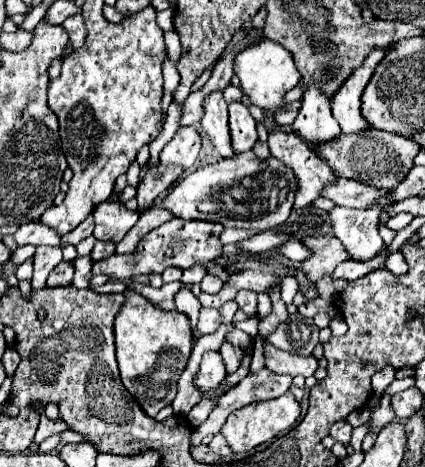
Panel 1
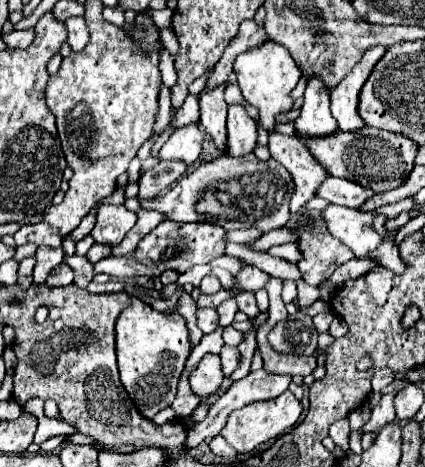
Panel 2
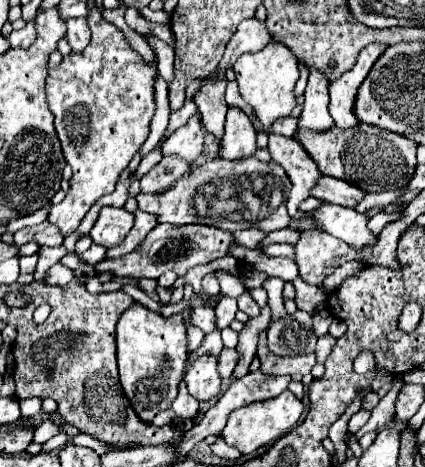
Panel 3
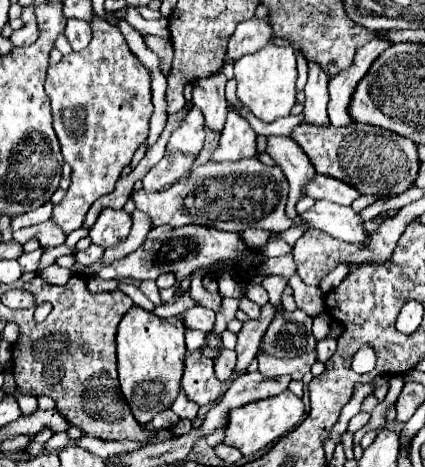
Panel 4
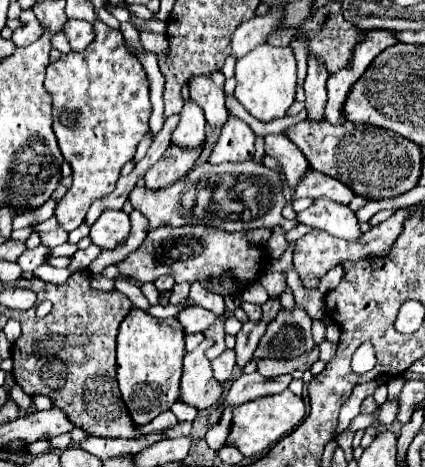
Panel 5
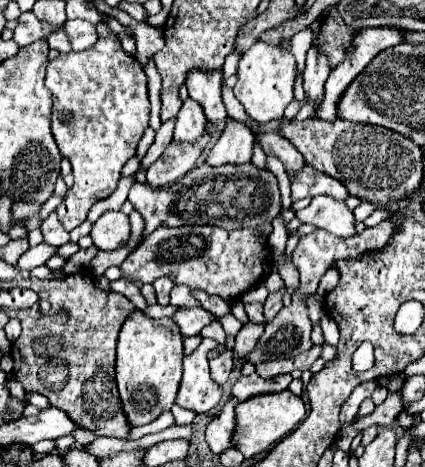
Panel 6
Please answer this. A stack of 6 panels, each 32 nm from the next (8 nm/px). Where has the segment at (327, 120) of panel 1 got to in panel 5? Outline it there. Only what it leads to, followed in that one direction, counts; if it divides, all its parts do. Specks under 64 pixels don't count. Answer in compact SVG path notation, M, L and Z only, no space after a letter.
M308 56L308 76L304 84L304 92L306 92L304 104L306 104L308 120L316 120L316 122L324 120L324 104L328 100L326 80L328 80L328 72L324 64L318 58Z

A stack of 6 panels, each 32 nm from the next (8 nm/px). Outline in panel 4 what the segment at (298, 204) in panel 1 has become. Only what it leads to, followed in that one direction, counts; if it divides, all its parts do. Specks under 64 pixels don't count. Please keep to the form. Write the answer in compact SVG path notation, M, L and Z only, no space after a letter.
M268 136L266 152L284 170L290 182L286 216L296 218L296 204L304 196L304 184L308 184L308 180L316 176L314 164L308 160L306 152L288 136Z

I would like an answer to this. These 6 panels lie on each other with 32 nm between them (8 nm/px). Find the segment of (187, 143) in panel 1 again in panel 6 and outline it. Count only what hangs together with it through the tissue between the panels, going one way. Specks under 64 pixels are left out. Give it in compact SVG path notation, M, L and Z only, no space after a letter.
M188 98L182 106L182 110L178 112L174 140L196 142L204 134L204 126L206 126L206 116L204 116L200 104L196 104L192 98Z

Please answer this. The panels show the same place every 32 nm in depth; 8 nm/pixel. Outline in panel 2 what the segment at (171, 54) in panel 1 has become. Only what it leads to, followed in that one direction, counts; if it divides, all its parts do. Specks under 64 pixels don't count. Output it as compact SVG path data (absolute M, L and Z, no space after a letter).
M162 28L162 30L160 30L160 38L162 38L164 46L168 48L168 52L176 58L176 56L178 56L178 48L180 48L180 44L178 44L178 38L176 38L174 30L172 30L172 28Z

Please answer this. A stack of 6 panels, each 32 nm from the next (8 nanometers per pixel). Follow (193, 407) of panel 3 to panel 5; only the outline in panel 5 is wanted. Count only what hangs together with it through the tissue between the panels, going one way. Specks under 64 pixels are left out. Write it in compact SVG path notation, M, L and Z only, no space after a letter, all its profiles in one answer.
M176 400L176 404L170 410L176 414L178 420L188 420L188 422L192 422L196 418L196 414L198 414L198 410L194 406L186 404L184 400Z

